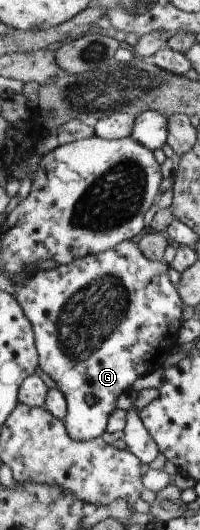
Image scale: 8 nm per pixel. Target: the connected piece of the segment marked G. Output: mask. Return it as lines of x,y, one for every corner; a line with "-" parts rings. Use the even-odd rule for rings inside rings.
122,241
120,245
96,253
96,255
88,255
70,263
51,263
38,269
32,278
25,281
17,292
16,299
20,303
20,307
24,309
28,320
31,321
36,335
36,351
38,351
39,367
48,374
56,383
66,397
68,412
64,417
64,422
68,434
75,441
93,441
100,438
107,431
107,425
111,419
112,413
116,411
116,403
118,397
122,394
132,393
132,387
136,383
138,377
150,375
150,373
159,373
163,370
166,359
172,355
172,351
179,344
179,336
181,328
183,327
184,317
184,301
181,299
179,289
170,281
168,269
172,268
170,264
160,261
148,259
146,255
140,250
138,244
134,241

